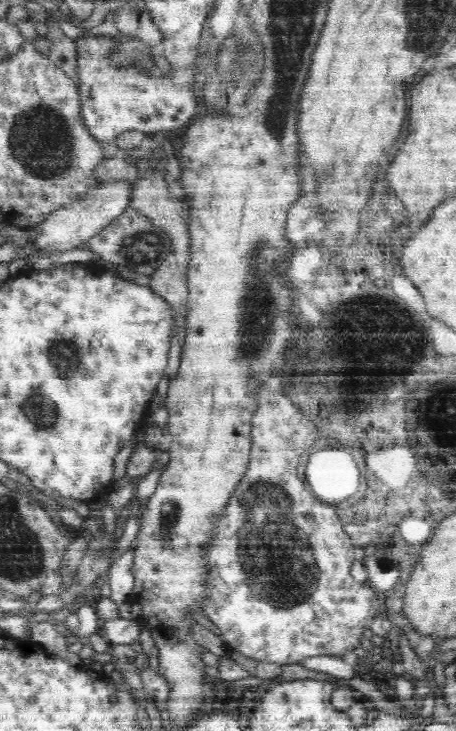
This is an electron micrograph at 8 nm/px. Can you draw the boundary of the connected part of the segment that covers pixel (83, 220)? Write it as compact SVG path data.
M129 180L100 183L96 188L89 190L84 198L74 201L56 212L52 212L36 227L29 229L30 242L37 249L50 252L50 254L84 247L86 241L96 236L100 230L106 228L130 207L128 204L131 204L133 186L134 184L131 184Z

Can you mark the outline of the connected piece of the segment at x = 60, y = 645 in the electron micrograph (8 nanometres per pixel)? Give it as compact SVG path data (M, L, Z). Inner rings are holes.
M41 622L31 628L31 639L40 643L50 655L56 655L69 661L72 667L81 667L81 659L68 651L71 641L67 640L53 627L50 622Z

